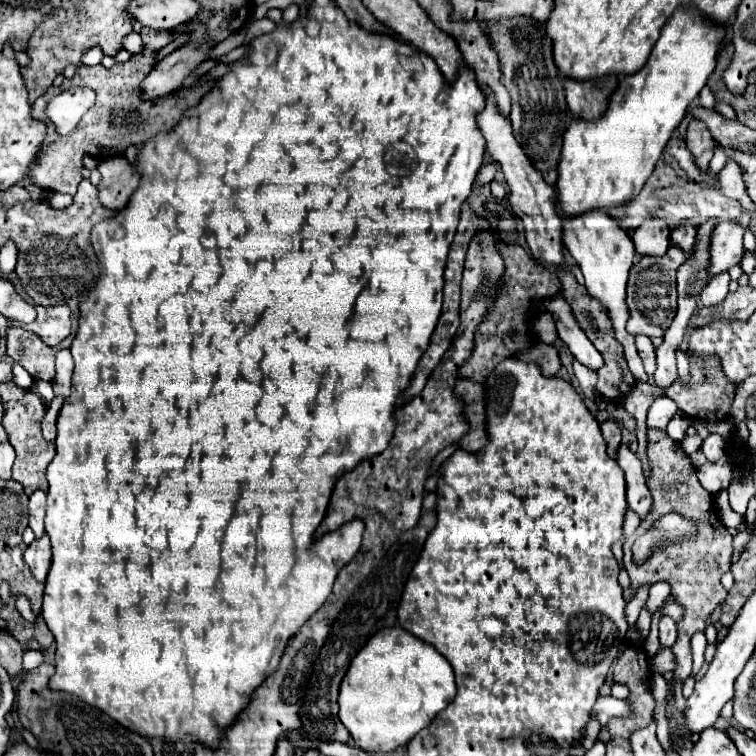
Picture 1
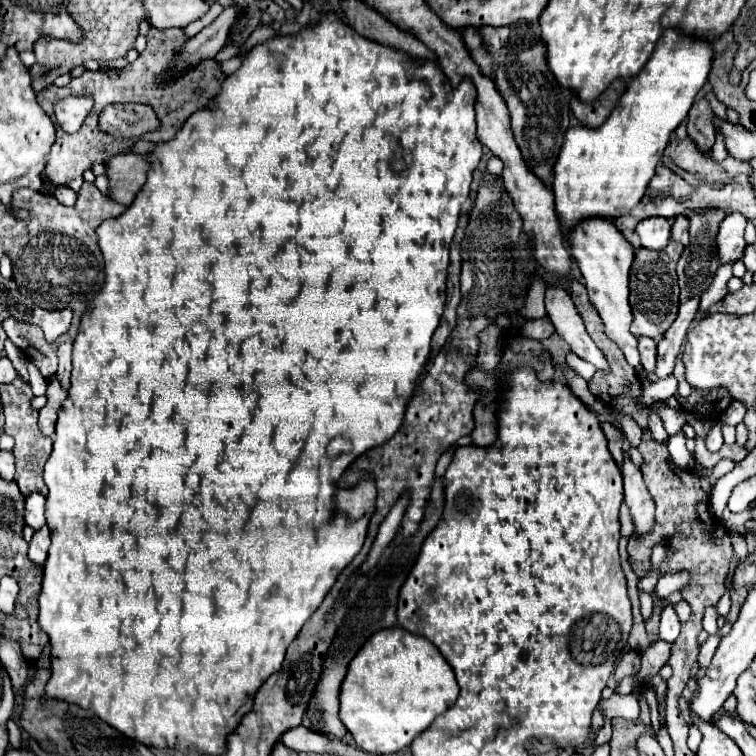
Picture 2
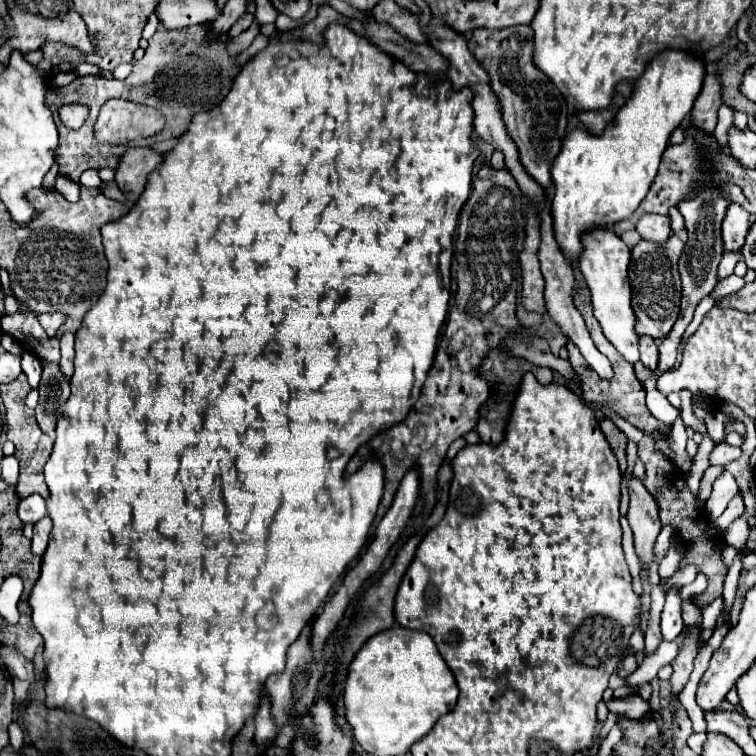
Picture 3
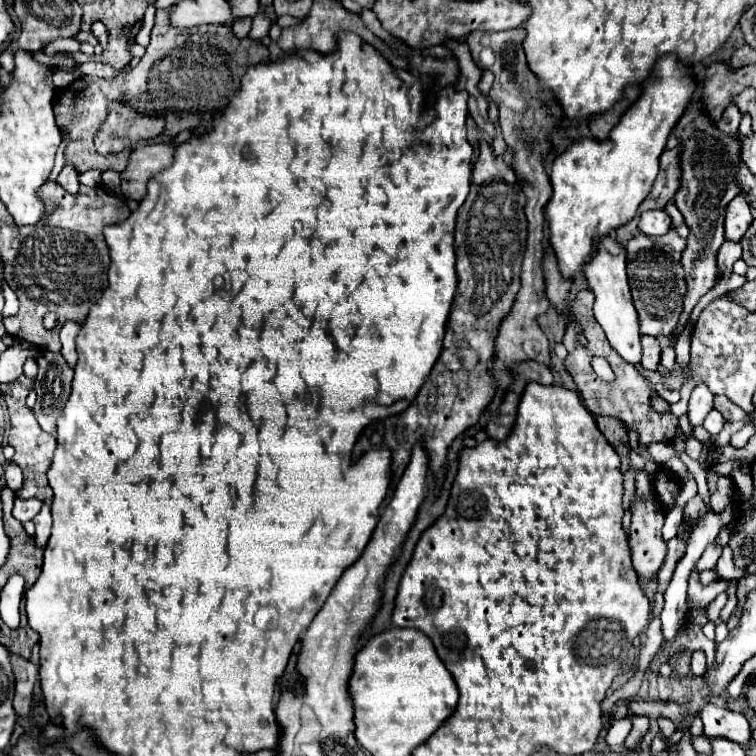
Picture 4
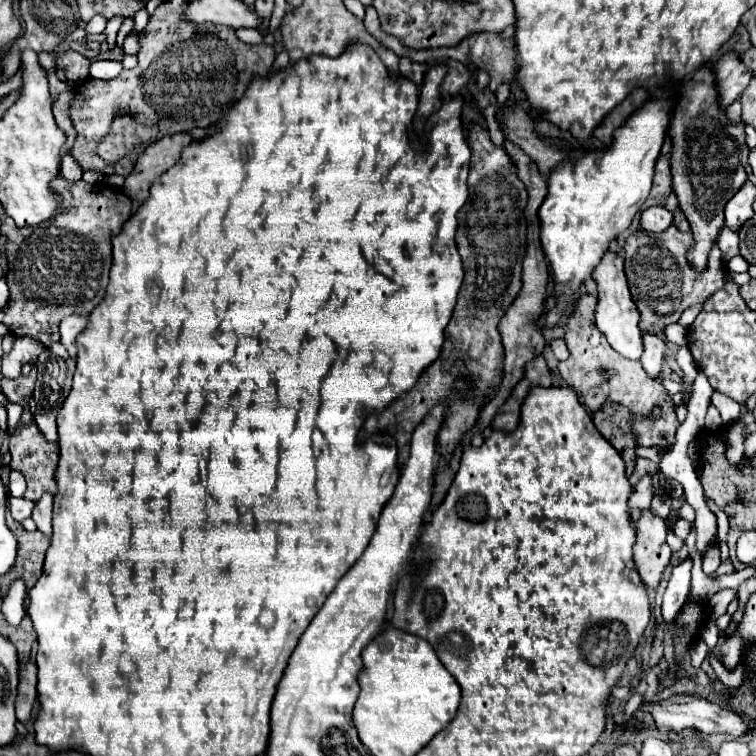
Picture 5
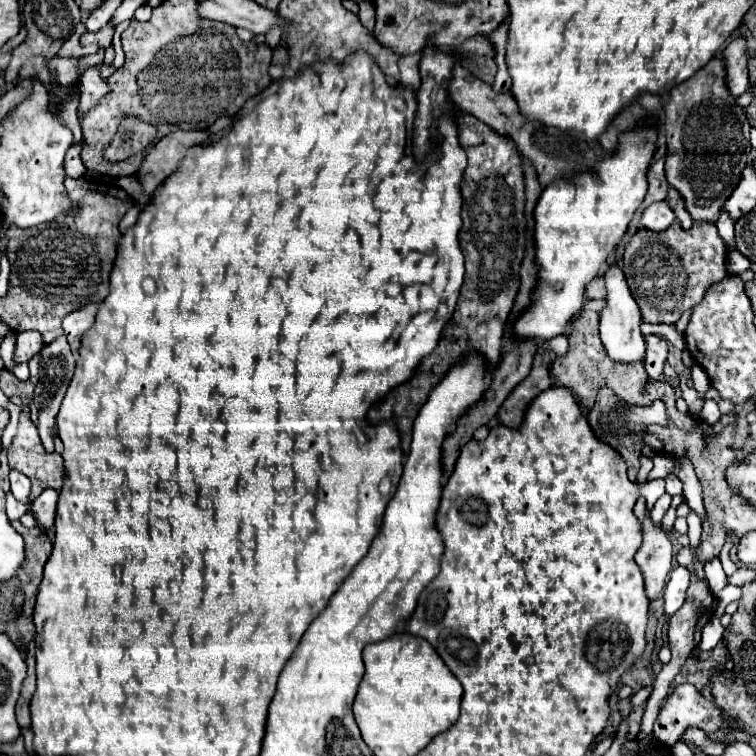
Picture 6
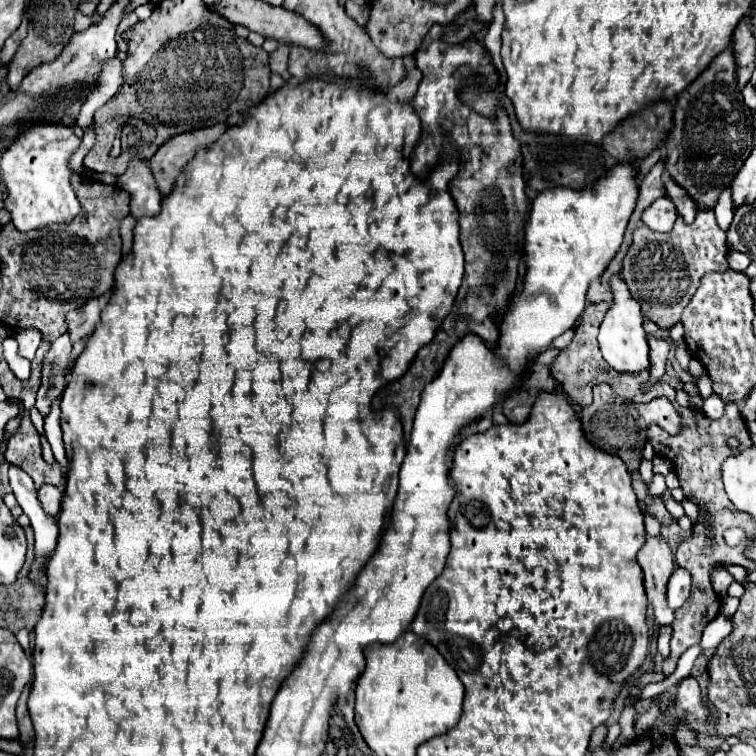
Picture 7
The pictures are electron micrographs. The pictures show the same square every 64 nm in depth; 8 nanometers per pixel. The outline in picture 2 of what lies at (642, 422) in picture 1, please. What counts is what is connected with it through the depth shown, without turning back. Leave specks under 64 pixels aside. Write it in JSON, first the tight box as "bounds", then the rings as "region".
{"bounds":[642,374,678,406],"region":[[[670,374],[664,380],[654,380],[654,382],[642,382],[642,402],[646,406],[650,406],[650,402],[654,400],[666,400],[670,396],[674,396],[678,390],[678,380],[674,374]]]}

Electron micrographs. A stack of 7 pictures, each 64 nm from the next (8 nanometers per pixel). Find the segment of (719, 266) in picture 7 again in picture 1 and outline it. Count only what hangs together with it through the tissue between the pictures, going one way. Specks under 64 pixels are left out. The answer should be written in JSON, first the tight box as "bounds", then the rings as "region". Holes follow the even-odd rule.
{"bounds":[626,244,684,338],"region":[[[670,244],[664,256],[644,256],[644,258],[640,256],[638,262],[632,266],[628,278],[628,296],[626,296],[630,310],[630,320],[626,330],[632,336],[644,334],[648,338],[662,338],[664,332],[668,330],[670,322],[676,316],[676,270],[680,262],[684,262],[682,248]],[[642,308],[644,314],[648,316],[642,316]]]}

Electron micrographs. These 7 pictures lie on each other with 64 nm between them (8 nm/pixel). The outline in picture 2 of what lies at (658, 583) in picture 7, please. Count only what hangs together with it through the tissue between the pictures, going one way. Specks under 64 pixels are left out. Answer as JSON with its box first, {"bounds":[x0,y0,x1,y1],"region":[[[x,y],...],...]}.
{"bounds":[624,454,656,536],"region":[[[626,454],[624,460],[624,498],[626,504],[630,506],[630,516],[634,524],[634,534],[636,536],[646,536],[654,530],[656,520],[654,520],[654,498],[646,490],[642,482],[642,472],[630,462],[630,456]]]}

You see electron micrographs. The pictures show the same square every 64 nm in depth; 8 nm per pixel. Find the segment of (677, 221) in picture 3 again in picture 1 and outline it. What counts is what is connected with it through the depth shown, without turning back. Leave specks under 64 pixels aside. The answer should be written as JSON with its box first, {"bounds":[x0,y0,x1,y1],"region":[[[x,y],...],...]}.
{"bounds":[672,222,696,254],"region":[[[688,222],[680,224],[678,228],[672,230],[672,242],[676,246],[680,246],[686,254],[692,254],[692,248],[694,248],[694,232],[696,228],[692,228]]]}

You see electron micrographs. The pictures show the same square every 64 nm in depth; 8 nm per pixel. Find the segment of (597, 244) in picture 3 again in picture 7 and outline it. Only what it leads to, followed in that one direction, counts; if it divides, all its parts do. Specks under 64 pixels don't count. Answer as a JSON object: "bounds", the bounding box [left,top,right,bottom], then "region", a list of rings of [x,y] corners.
{"bounds":[598,276,650,374],"region":[[[620,276],[612,278],[612,292],[614,292],[614,304],[608,310],[604,322],[600,324],[600,334],[598,334],[602,356],[608,362],[608,366],[618,374],[646,372],[650,368],[650,356],[648,356],[650,348],[646,342],[646,332],[642,328],[644,316],[640,312],[640,302],[636,302],[632,294],[628,294],[628,288],[624,286]]]}

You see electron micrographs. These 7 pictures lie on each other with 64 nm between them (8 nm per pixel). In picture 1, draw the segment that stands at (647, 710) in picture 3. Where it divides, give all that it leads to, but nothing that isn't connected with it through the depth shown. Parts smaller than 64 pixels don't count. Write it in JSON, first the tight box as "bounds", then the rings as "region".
{"bounds":[592,696,632,728],"region":[[[600,696],[596,706],[592,708],[592,716],[596,716],[604,728],[612,716],[628,716],[632,712],[632,710],[628,710],[630,708],[628,704],[630,704],[630,700],[620,700],[614,696],[606,696],[606,698]]]}

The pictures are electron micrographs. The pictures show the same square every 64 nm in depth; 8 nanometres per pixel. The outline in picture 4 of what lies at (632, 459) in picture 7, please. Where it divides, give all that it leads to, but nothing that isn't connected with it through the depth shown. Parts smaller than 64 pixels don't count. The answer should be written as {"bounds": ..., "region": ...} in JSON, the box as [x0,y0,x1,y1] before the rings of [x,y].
{"bounds":[596,416,630,472],"region":[[[596,416],[596,424],[600,428],[600,432],[606,436],[606,440],[614,446],[614,450],[620,454],[622,458],[622,472],[626,472],[630,468],[630,442],[628,442],[628,430],[624,428],[620,418],[614,416]]]}

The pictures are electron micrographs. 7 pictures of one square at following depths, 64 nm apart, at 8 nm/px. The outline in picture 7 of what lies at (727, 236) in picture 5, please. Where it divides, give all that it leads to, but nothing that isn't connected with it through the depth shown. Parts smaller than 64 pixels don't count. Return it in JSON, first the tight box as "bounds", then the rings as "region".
{"bounds":[714,186,734,230],"region":[[[726,186],[726,190],[720,192],[718,202],[716,202],[716,206],[714,206],[714,214],[716,214],[716,218],[720,220],[720,224],[722,224],[724,230],[726,230],[726,228],[730,226],[730,222],[732,222],[732,212],[734,212],[734,206],[732,206],[732,190],[730,190],[730,186]]]}

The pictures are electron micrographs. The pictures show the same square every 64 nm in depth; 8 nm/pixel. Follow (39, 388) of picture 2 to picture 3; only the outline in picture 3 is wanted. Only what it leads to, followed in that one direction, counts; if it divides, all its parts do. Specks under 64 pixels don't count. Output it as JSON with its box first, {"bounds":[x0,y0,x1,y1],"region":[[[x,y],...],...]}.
{"bounds":[22,352,41,390],"region":[[[24,352],[22,356],[22,371],[26,374],[30,386],[37,390],[38,380],[41,378],[41,360],[31,352]]]}

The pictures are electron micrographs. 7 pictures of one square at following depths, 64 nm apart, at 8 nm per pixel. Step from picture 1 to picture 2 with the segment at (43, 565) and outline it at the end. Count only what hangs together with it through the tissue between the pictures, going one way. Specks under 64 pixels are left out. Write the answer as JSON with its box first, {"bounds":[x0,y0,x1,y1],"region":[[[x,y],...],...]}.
{"bounds":[28,526,50,566],"region":[[[42,526],[40,530],[34,532],[34,536],[32,536],[32,540],[30,540],[28,558],[30,558],[32,562],[36,562],[38,566],[42,566],[48,548],[50,548],[50,530],[48,530],[48,526]]]}

